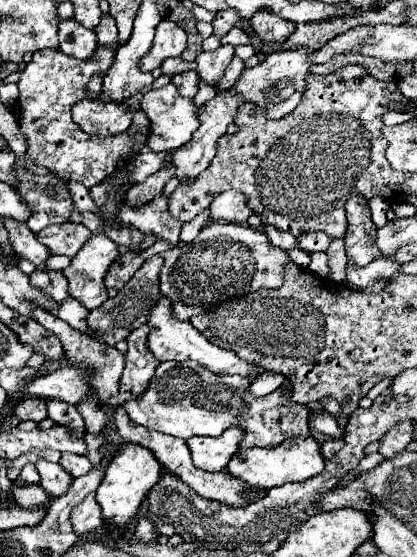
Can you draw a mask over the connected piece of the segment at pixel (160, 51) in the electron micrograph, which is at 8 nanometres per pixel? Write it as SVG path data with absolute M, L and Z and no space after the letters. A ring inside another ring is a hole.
M161 20L157 26L157 32L155 32L151 52L147 52L141 58L141 64L139 64L141 72L153 72L155 68L159 68L163 64L165 58L181 56L185 46L187 46L185 30L169 20Z

